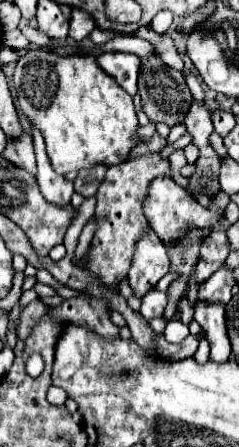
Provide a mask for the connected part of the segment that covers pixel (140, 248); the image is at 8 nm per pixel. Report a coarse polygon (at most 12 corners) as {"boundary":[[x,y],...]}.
{"boundary":[[147,225],[129,283],[143,297],[169,273],[167,247]]}

